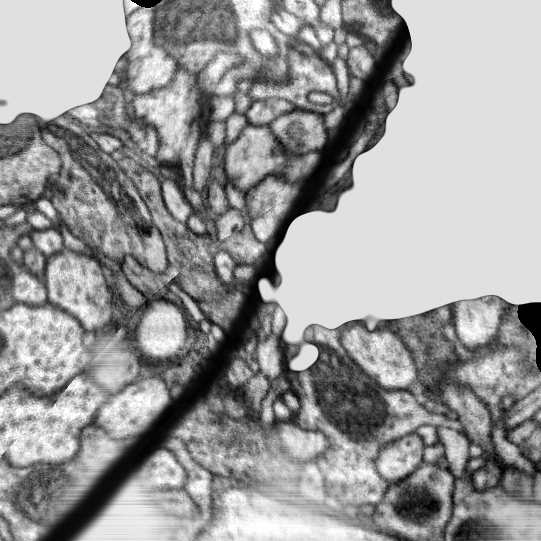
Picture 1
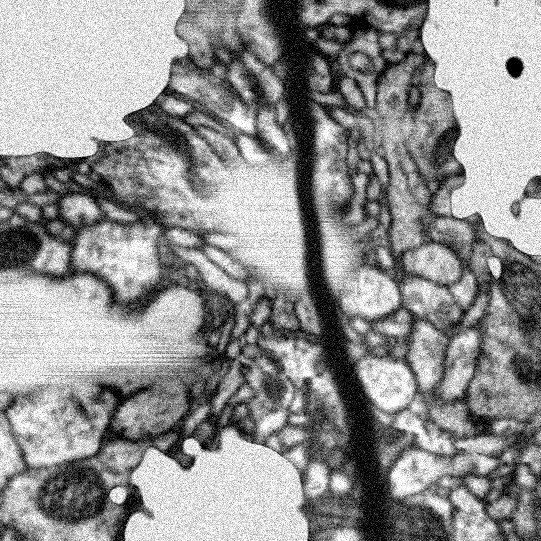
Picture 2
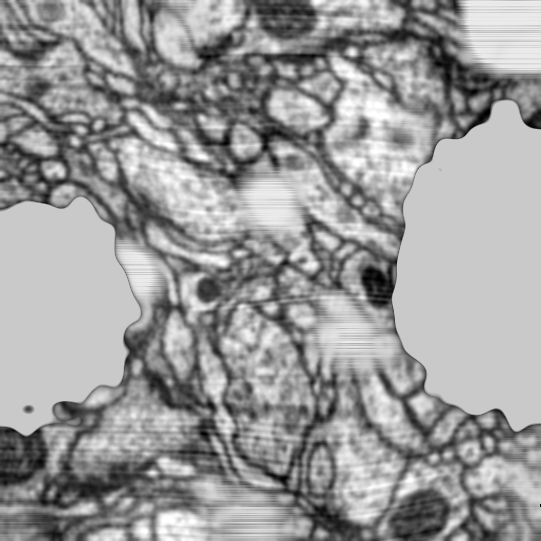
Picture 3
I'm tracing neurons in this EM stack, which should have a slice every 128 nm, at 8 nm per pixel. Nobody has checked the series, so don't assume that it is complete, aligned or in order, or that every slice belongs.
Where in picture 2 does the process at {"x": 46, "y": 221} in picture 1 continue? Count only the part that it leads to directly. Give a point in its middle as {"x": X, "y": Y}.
{"x": 112, "y": 212}

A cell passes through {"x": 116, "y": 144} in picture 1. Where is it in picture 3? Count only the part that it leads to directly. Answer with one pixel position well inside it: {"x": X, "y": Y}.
{"x": 169, "y": 81}

